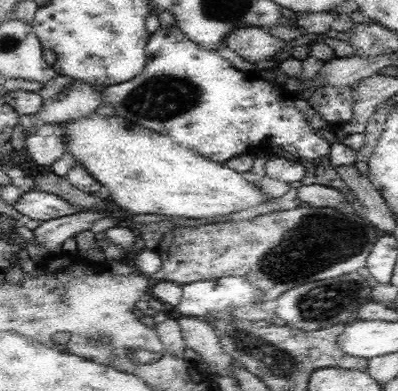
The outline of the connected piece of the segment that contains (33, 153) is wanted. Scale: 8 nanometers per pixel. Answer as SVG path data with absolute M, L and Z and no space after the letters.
M68 121L41 127L33 137L25 141L29 159L33 165L51 167L55 161L65 155L64 151L64 125Z

